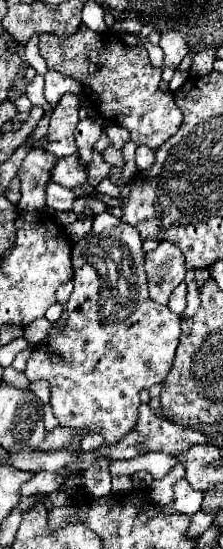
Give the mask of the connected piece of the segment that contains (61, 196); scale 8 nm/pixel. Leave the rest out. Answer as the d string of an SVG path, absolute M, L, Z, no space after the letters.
M50 183L46 189L46 207L56 209L56 211L72 211L72 203L76 201L78 195L74 195L70 189Z

